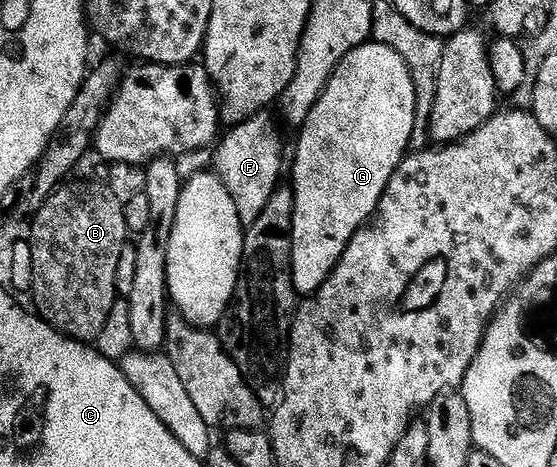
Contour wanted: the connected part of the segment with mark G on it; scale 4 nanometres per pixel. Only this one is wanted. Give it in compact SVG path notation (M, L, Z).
M362 43L338 63L326 91L322 91L318 103L314 103L314 111L310 111L306 123L299 126L296 158L290 161L290 184L296 204L292 285L297 294L311 295L322 287L342 259L350 239L378 207L382 191L386 191L386 183L390 183L390 175L394 175L409 154L415 114L414 79L410 79L410 67L406 67L398 51L385 45Z

